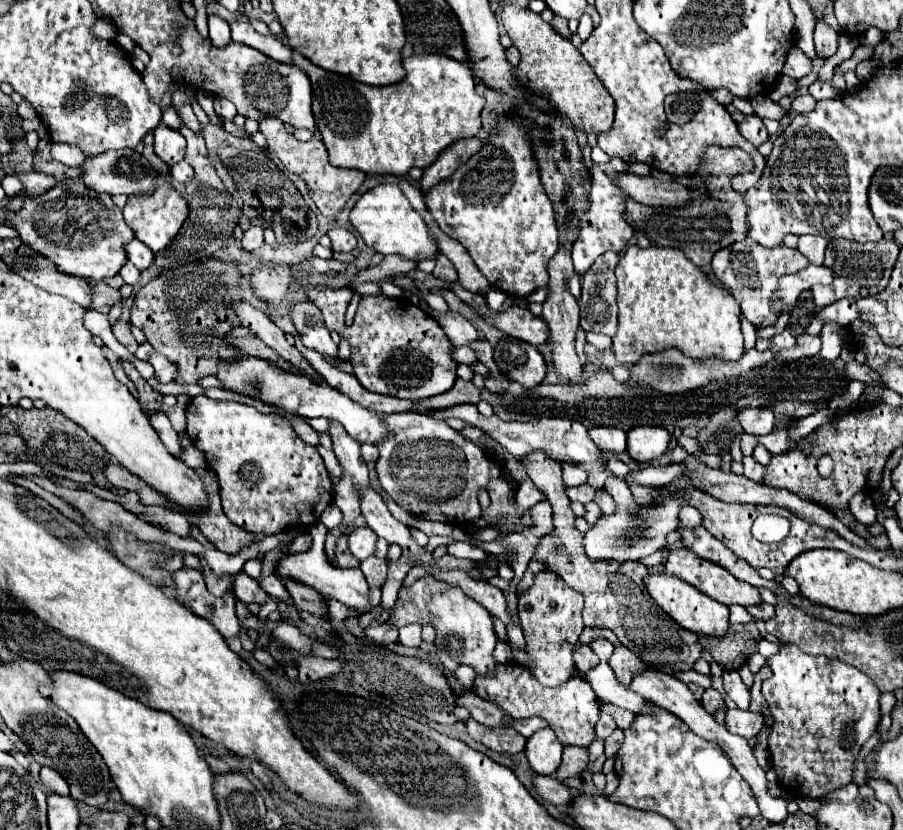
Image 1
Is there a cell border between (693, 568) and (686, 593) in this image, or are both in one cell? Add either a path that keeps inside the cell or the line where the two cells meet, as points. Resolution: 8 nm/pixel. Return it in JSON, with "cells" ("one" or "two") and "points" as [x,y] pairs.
{"cells":"two","points":[[665,571],[668,574],[678,576],[678,578],[701,590],[706,596],[710,596],[710,598],[729,607]]}

